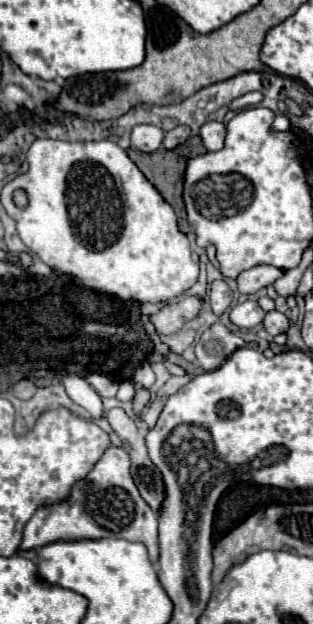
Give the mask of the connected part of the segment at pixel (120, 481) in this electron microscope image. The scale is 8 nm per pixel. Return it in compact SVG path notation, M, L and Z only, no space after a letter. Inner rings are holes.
M110 445L100 461L88 471L84 481L78 481L70 489L70 497L62 503L40 505L34 517L24 527L22 549L34 549L48 545L52 541L70 539L126 539L138 541L148 549L150 561L158 563L158 515L140 497L132 477L130 477L130 457L124 447Z

